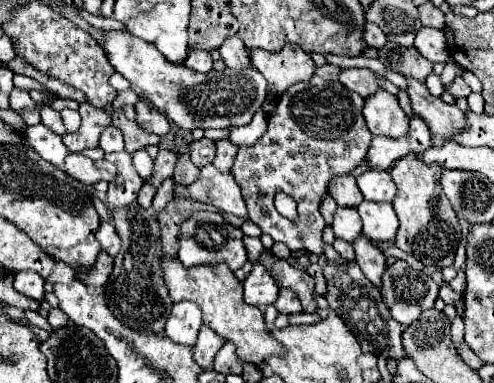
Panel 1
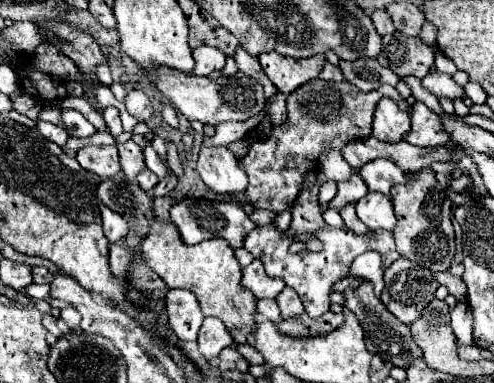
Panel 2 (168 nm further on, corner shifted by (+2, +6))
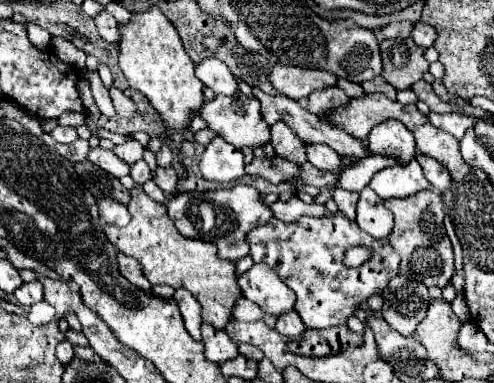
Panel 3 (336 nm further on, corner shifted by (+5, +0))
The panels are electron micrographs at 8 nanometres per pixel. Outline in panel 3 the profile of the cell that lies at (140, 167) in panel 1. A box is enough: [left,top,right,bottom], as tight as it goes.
[152,168,176,196]

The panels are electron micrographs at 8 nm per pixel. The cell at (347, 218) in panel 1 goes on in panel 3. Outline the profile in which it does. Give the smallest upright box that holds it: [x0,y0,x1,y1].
[338,154,396,194]

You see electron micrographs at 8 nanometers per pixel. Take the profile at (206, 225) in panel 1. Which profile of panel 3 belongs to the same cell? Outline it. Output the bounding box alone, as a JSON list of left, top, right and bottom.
[168,186,272,262]

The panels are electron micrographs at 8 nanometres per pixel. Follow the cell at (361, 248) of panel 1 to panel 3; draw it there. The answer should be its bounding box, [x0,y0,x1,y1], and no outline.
[334,188,358,222]

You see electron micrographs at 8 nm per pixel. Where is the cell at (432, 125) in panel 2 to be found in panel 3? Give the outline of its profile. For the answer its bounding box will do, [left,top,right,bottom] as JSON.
[428,112,474,140]

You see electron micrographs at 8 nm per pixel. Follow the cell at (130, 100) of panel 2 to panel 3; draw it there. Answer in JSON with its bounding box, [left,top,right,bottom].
[110,88,136,118]

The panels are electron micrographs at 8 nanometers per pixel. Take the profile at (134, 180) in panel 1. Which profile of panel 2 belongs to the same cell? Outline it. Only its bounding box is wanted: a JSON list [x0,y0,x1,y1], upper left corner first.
[117,140,145,180]

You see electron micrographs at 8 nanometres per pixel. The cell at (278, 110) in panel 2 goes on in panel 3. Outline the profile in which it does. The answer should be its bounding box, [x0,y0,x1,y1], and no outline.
[270,120,306,164]

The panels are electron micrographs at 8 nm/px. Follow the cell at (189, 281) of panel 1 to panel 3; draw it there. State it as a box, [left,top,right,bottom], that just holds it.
[106,186,242,330]

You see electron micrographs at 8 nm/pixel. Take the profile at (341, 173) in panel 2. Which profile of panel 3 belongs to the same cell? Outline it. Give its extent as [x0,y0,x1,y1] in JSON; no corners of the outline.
[306,144,342,174]

